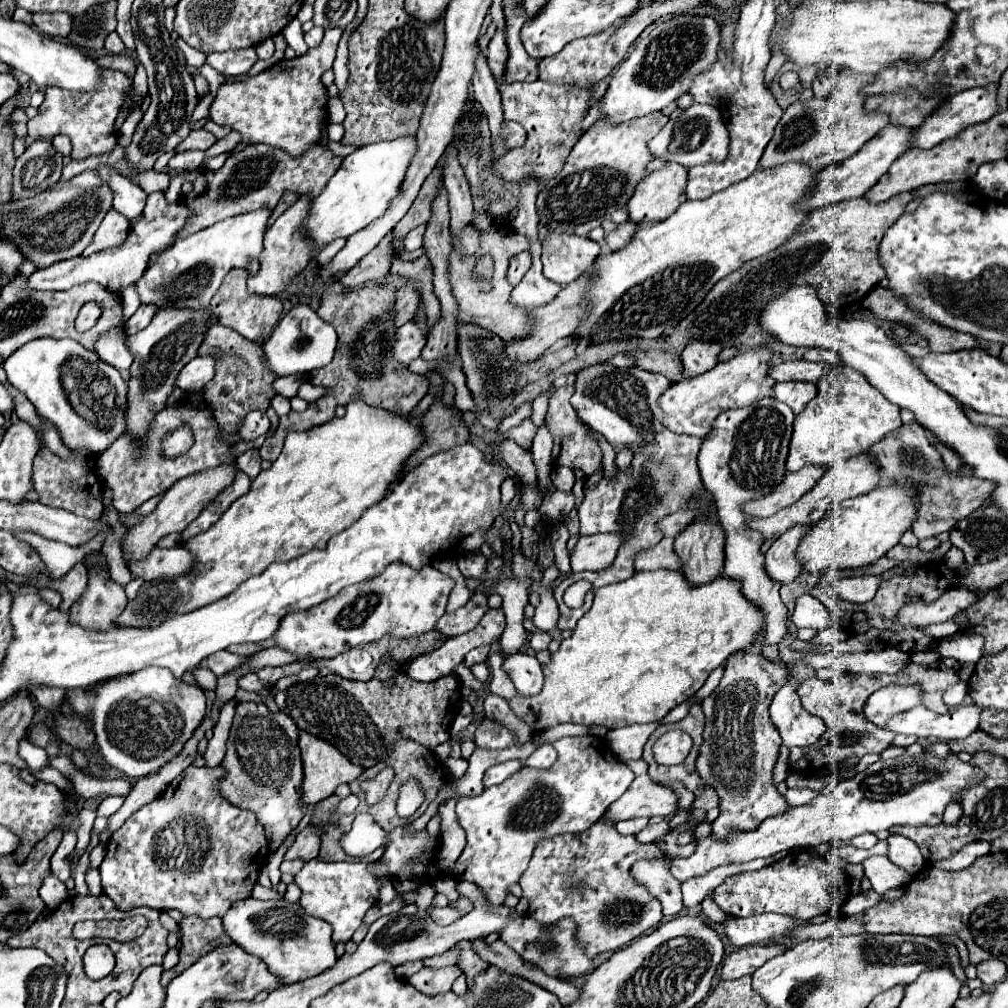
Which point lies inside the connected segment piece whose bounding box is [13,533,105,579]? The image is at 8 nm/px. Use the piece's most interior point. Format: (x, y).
(59, 560)

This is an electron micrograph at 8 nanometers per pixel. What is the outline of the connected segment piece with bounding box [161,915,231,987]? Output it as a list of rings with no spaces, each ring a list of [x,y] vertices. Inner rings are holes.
[[[185,915],[181,919],[179,927],[181,927],[179,963],[173,969],[163,973],[163,977],[161,977],[163,987],[167,987],[171,983],[171,979],[175,979],[175,975],[183,973],[187,967],[191,967],[205,953],[231,943],[231,939],[223,931],[219,917],[201,919],[199,915]]]

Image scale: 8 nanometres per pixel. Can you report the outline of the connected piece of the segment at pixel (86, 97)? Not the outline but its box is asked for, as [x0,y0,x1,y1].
[27,69,137,159]

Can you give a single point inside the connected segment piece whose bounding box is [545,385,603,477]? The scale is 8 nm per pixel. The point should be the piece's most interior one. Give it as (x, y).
(573, 447)

